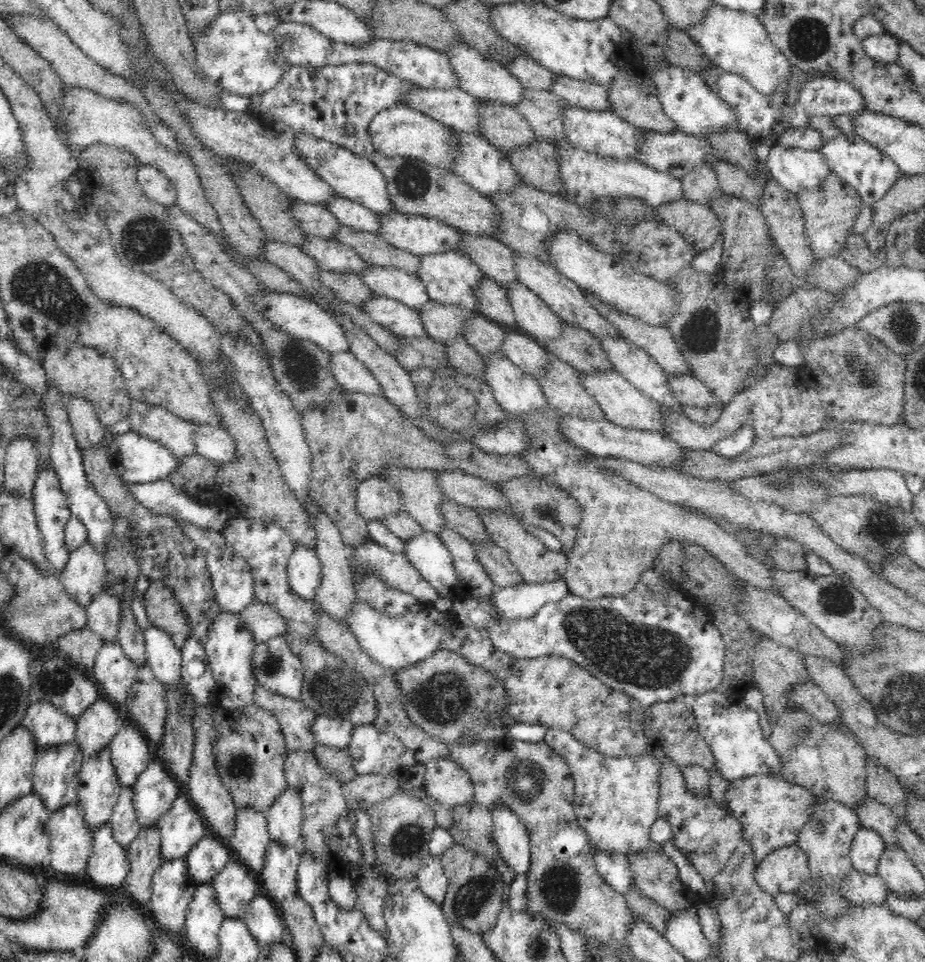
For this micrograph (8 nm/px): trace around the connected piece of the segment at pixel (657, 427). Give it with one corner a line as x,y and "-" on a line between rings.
616,370
612,372
596,372
596,374
580,373
580,379
582,379
584,387
586,387
586,392
590,393
598,401
608,421
622,428
643,430
644,432
664,432
667,435
664,430
664,421
662,421
665,416
663,416
660,404
638,390

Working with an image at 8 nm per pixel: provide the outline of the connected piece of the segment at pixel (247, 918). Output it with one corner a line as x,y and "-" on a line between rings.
254,895
252,901
242,914
243,921
247,924
252,936
262,944
278,944
282,942
284,923
282,917
276,914
278,905
272,899

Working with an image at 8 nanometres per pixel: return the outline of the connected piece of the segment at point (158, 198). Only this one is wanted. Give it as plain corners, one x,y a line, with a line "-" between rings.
139,165
137,167
137,182
148,199
154,200
157,204
167,208
177,202
174,186
158,168
151,165

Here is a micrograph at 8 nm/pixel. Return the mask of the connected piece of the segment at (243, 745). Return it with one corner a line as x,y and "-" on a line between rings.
250,705
241,709
230,709
224,717
218,719
218,741
214,746
214,755
218,776
222,778
223,785
233,796
238,809
246,807
267,812
273,805
274,799
286,788
285,762
289,751
278,719
267,710
258,705

